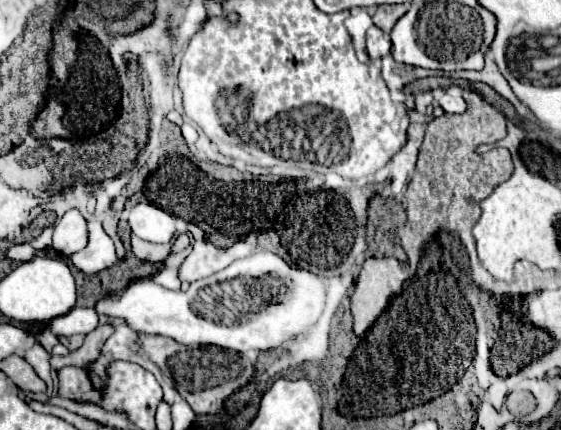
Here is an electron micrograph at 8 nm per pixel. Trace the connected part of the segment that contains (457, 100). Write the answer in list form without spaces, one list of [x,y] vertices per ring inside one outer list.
[[[445,95],[439,99],[439,105],[443,107],[443,111],[447,113],[463,113],[465,111],[465,101],[463,97],[451,97],[451,95]]]

